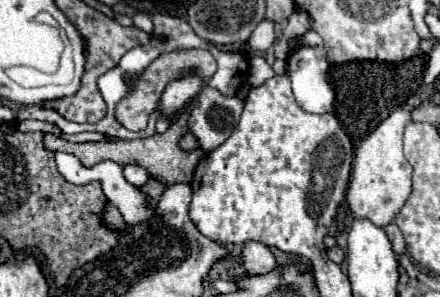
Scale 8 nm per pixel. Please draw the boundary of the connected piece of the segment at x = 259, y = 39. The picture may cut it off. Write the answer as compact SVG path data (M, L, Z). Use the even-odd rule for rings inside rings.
M264 19L256 29L254 29L254 33L250 35L250 39L248 39L248 47L252 49L252 51L266 51L272 43L274 43L274 27L276 27L276 23L272 23L270 19Z

